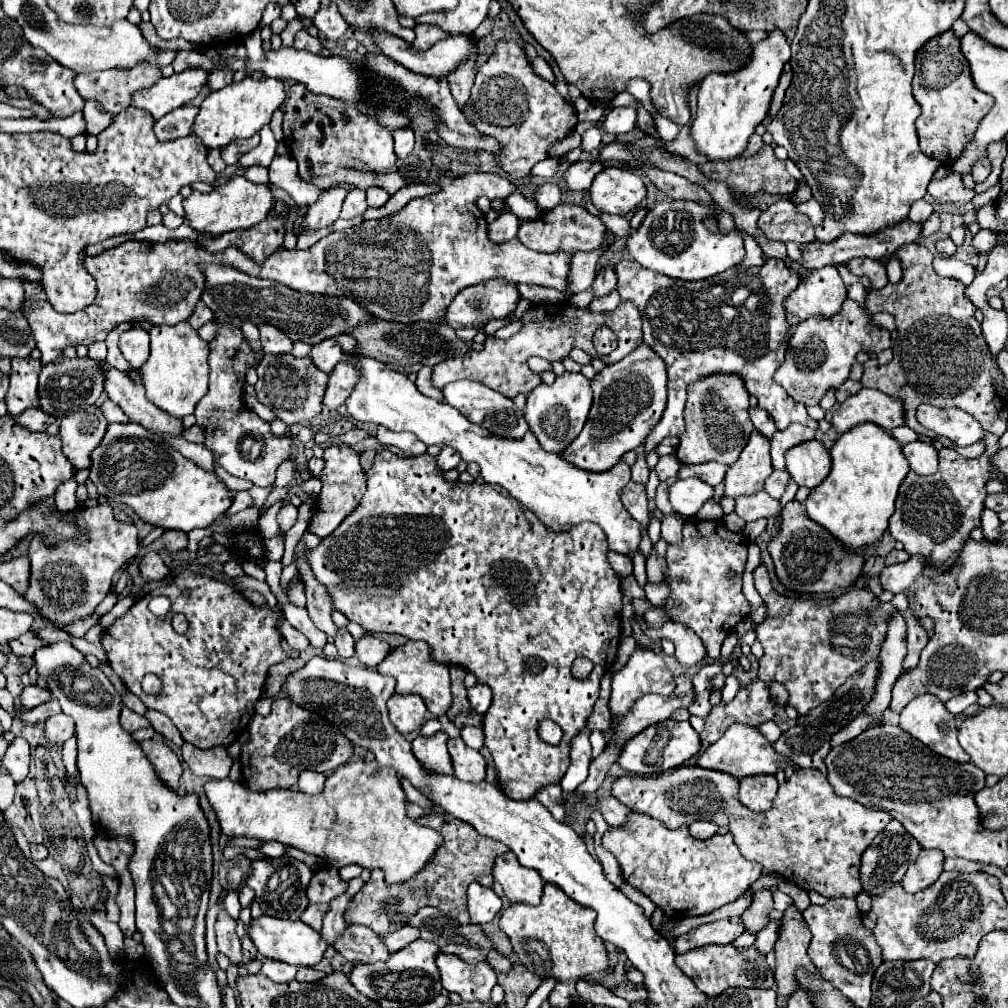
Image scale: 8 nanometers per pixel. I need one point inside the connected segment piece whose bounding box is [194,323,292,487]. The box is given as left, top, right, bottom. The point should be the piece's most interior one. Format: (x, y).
(240, 441)

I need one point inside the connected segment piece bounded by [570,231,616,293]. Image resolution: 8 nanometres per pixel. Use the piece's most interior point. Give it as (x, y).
(583, 271)

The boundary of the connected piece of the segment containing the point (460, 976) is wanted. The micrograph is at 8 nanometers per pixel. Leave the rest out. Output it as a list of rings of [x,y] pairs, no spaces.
[[[440,953],[436,965],[442,975],[442,987],[448,993],[458,993],[464,1001],[490,1001],[490,991],[496,985],[496,971],[486,963],[464,963],[456,955]]]

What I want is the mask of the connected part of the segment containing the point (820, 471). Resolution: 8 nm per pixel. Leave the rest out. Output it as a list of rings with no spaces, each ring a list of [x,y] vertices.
[[[816,439],[798,443],[796,447],[788,449],[786,471],[798,485],[804,485],[808,489],[818,487],[828,477],[830,467],[832,461],[828,449]]]

